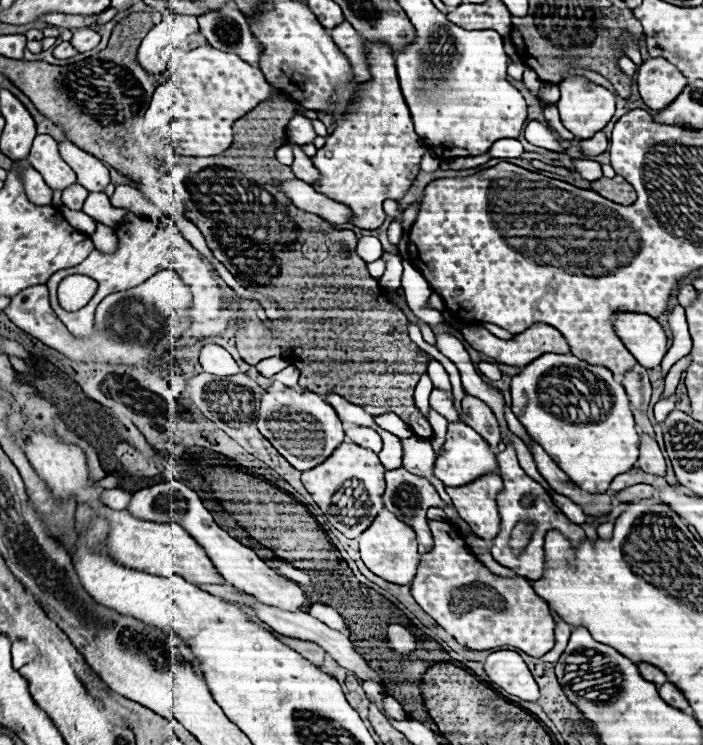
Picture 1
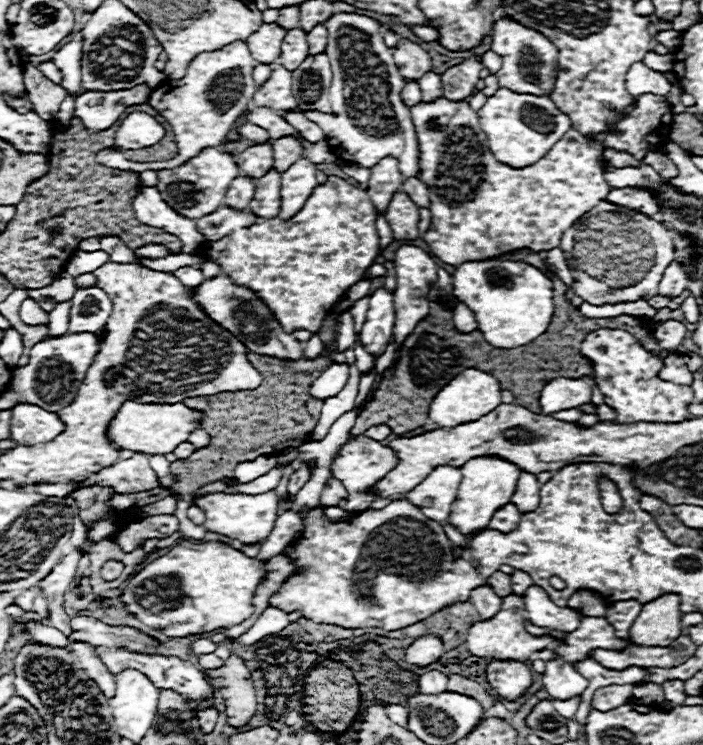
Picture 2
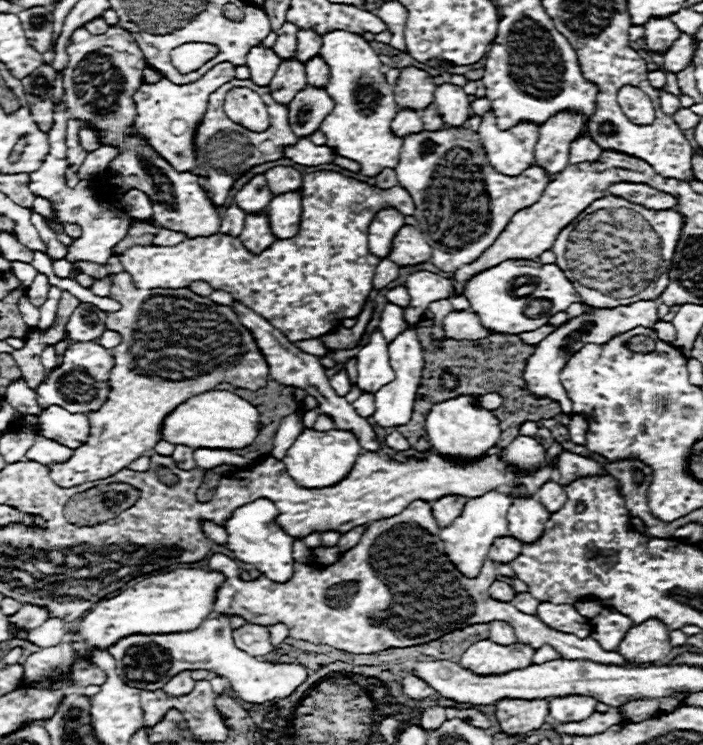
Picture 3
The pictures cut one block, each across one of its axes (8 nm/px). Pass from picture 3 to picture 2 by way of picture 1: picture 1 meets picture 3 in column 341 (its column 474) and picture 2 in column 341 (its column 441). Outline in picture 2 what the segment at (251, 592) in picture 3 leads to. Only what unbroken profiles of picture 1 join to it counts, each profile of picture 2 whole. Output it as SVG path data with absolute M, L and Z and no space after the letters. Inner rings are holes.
M394 500L382 510L368 508L352 516L350 522L332 522L326 518L324 508L316 506L302 510L302 520L304 528L298 542L284 550L300 560L304 572L300 576L292 576L282 586L282 590L272 596L270 606L278 606L286 612L300 610L302 616L314 622L336 624L342 628L374 626L384 630L398 630L424 620L452 602L470 600L470 590L486 584L486 578L482 578L470 562L452 560L450 540L444 534L444 528L438 522L426 518L420 508L408 500Z

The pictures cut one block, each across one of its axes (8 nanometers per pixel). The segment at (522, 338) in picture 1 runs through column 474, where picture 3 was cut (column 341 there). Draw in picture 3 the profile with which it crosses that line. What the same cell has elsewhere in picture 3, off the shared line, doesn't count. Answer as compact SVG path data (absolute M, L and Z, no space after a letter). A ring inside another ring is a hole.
M368 302L352 328L338 326L332 332L320 336L320 340L324 342L324 346L328 350L350 350L350 348L356 348L360 344L362 336L364 336L364 330L366 330L368 322L372 320L372 312L374 312L374 302Z

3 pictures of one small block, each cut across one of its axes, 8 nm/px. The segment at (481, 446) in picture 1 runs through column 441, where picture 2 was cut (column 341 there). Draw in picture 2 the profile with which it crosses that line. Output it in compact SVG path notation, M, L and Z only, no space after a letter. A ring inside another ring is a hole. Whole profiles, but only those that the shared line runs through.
M358 436L358 438L350 438L338 458L332 464L332 474L344 482L348 494L352 495L352 503L347 503L349 512L362 512L376 500L376 496L372 492L368 492L370 486L374 486L378 480L382 480L382 476L386 476L386 472L390 472L390 468L394 468L398 464L398 456L390 446L384 446L382 442L376 442L372 438L366 436Z

